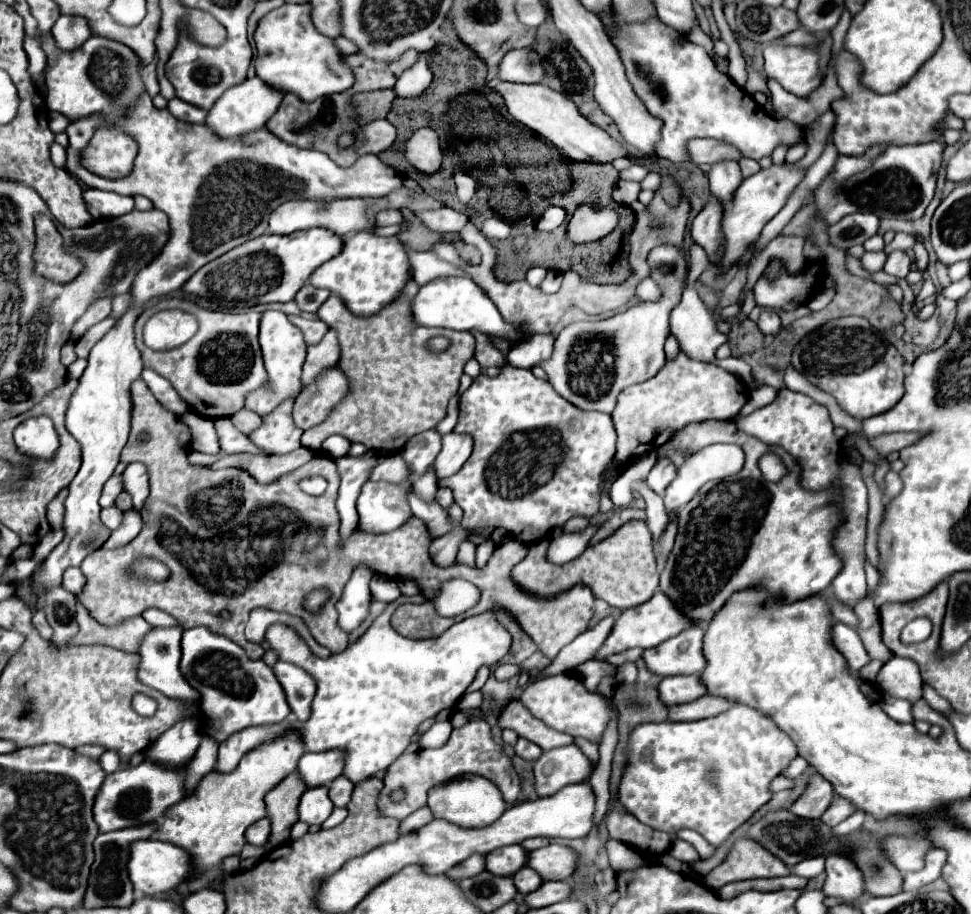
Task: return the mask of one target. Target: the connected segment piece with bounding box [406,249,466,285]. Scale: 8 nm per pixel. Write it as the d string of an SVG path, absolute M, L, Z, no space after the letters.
M410 249L408 251L408 257L410 257L410 263L414 267L414 281L418 285L424 285L440 275L466 275L462 269L454 269L454 265L450 263L444 263L440 261L432 251L426 251L426 253L414 253Z

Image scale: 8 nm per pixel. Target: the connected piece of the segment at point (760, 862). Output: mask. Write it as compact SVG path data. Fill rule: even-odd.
M740 839L732 845L726 859L704 877L704 883L718 891L722 885L732 881L784 875L790 875L790 867L786 867L778 857L750 839Z

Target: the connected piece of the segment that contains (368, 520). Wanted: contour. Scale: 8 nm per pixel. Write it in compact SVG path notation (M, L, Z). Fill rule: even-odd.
M366 481L358 495L358 527L368 533L388 533L400 527L412 517L406 503L406 491L412 489L412 481L402 485Z

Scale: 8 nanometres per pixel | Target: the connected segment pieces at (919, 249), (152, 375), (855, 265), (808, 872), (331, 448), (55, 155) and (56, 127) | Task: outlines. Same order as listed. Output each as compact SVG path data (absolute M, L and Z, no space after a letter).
M918 241L918 243L916 243L914 253L916 253L916 267L918 267L918 271L920 271L920 273L924 273L924 271L928 269L928 251L924 249L922 241Z
M144 369L142 371L142 379L146 381L148 389L152 389L152 395L166 409L177 415L181 415L189 410L188 404L174 391L174 387L164 377L160 377L156 371Z
M846 253L846 269L852 273L852 275L858 275L858 277L868 277L868 271L864 271L862 269L862 265L860 265L860 261L854 257L854 255L850 255L850 253Z
M824 857L806 859L806 861L798 863L798 865L794 867L794 873L796 873L796 875L802 875L802 877L806 877L806 879L812 879L812 877L824 873Z
M330 435L330 437L322 443L322 451L324 451L328 457L348 455L348 449L350 449L350 441L346 441L346 437L340 437L340 435Z
M52 143L52 147L50 147L50 151L52 151L52 161L54 161L54 165L56 167L64 167L64 163L66 163L66 149L60 145L60 143Z
M56 111L50 113L50 129L52 129L54 133L66 131L66 125L70 125L70 123L72 123L72 121L68 121L68 117L64 117L62 113L56 113Z

